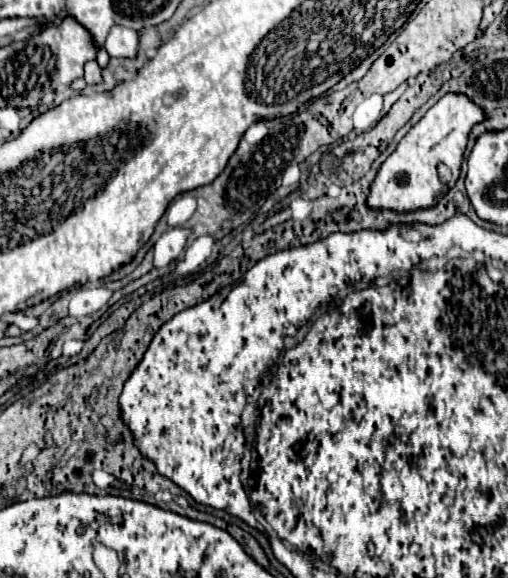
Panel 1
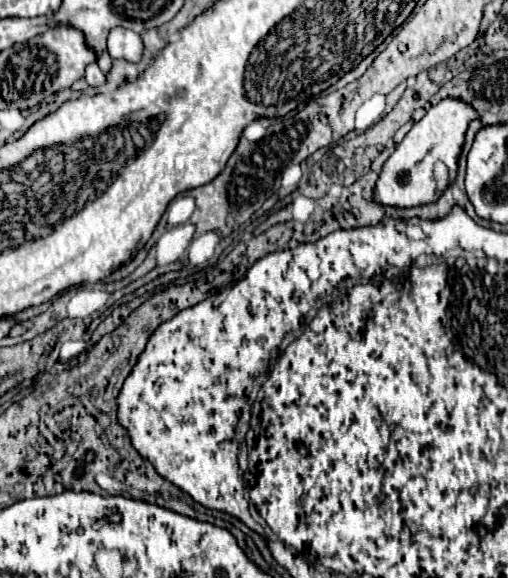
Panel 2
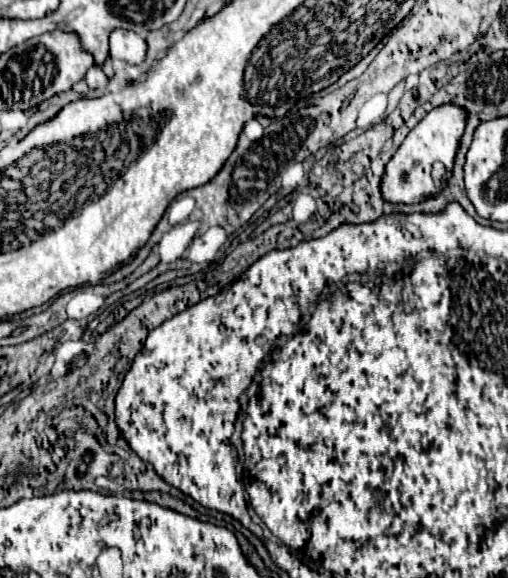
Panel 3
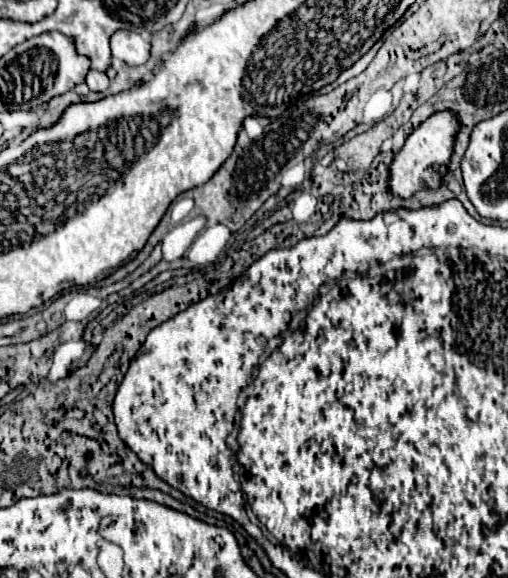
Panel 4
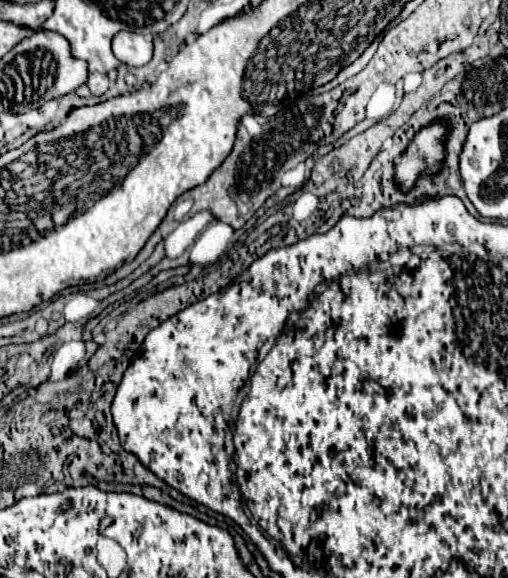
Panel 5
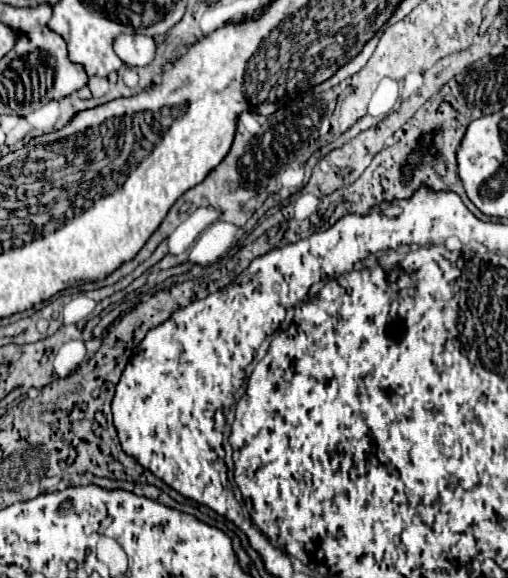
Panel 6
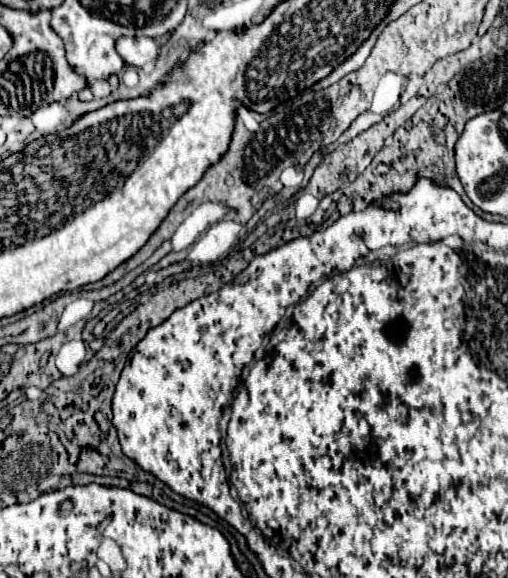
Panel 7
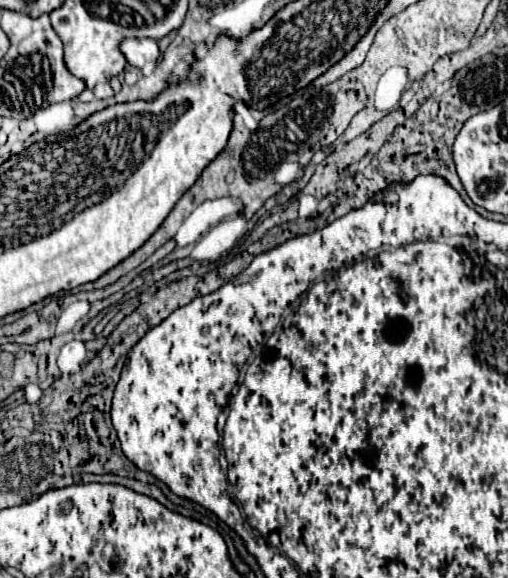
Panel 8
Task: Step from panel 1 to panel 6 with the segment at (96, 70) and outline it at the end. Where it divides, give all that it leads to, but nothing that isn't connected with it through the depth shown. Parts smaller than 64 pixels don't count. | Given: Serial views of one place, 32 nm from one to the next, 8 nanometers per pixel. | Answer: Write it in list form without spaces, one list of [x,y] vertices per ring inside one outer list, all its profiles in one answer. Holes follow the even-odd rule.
[[[92,76],[92,78],[88,80],[88,88],[90,88],[90,92],[92,92],[92,96],[94,96],[94,98],[104,96],[104,94],[108,92],[108,78]]]

